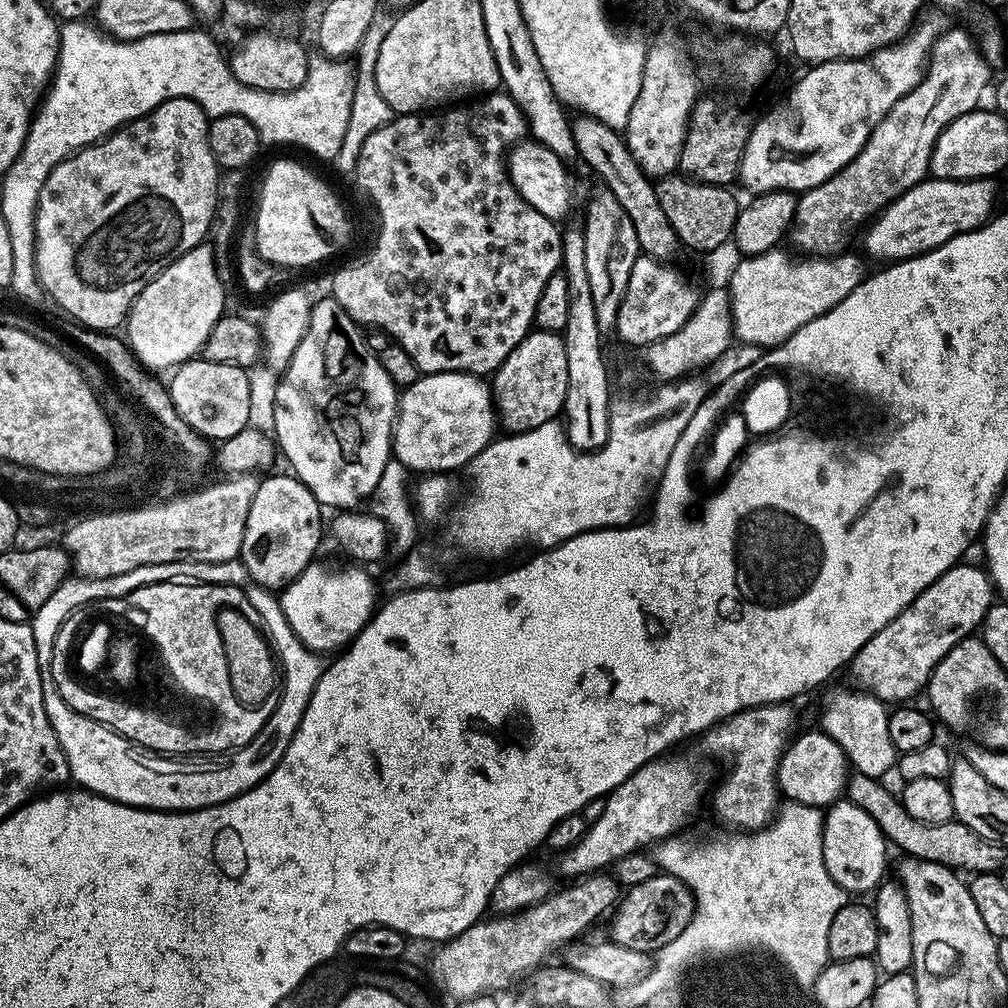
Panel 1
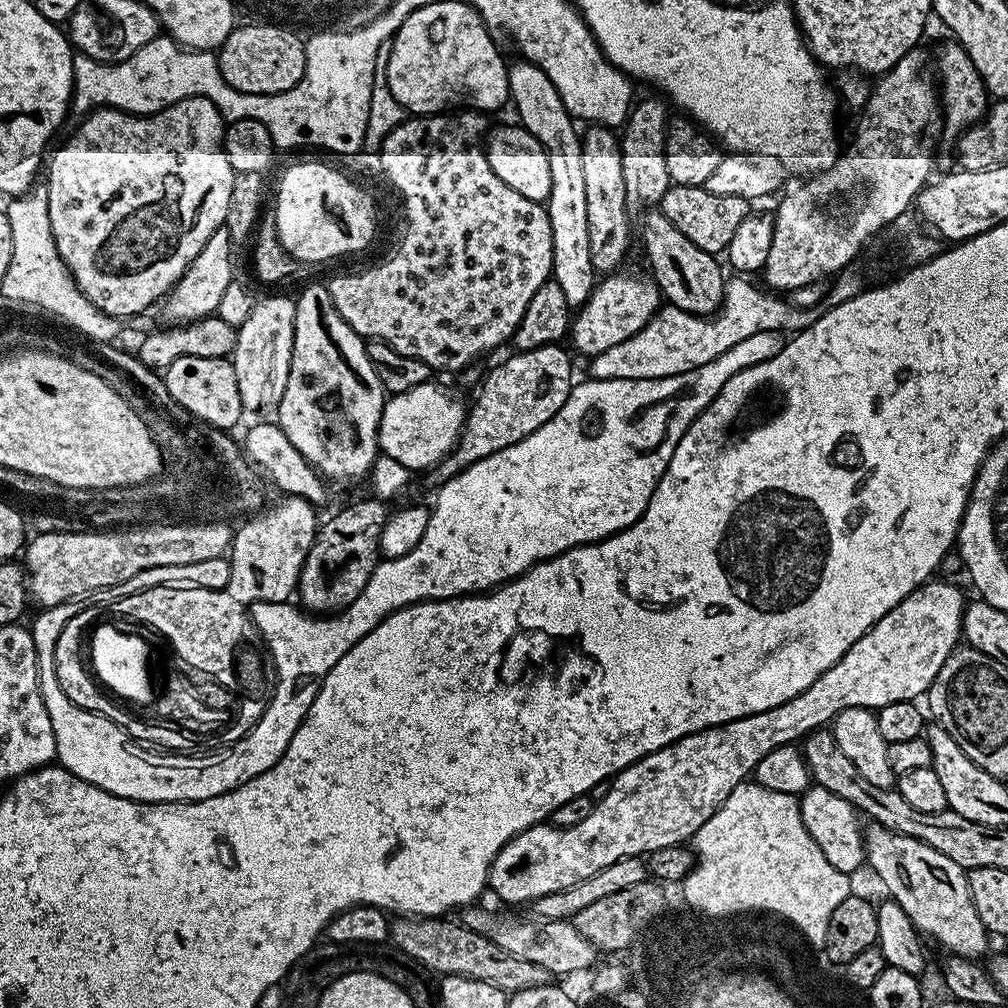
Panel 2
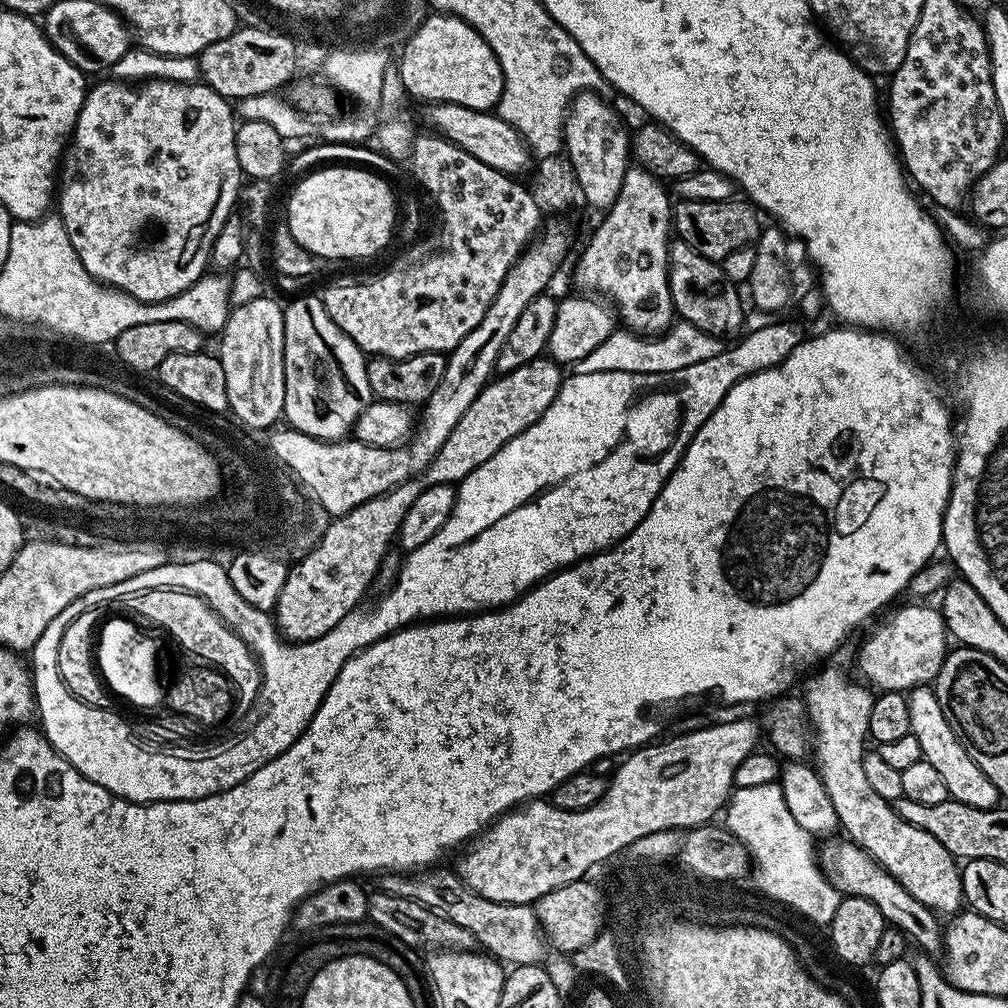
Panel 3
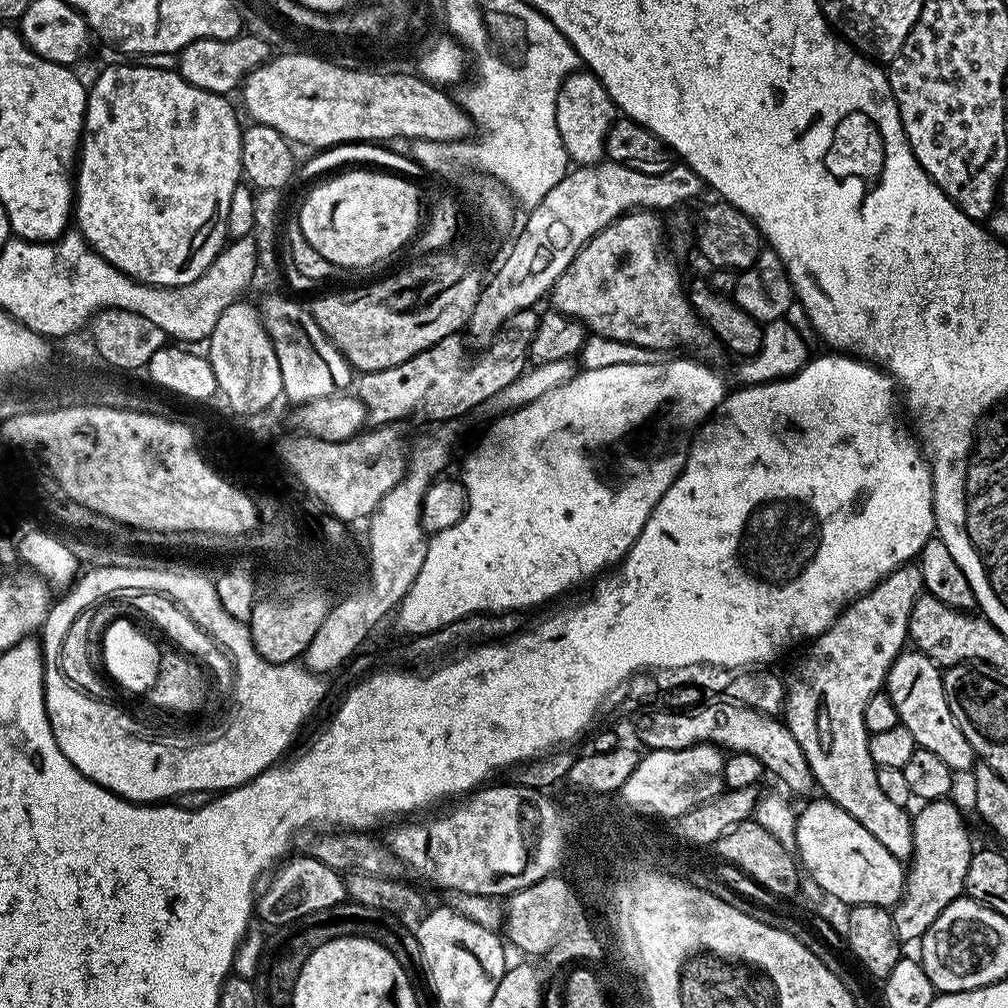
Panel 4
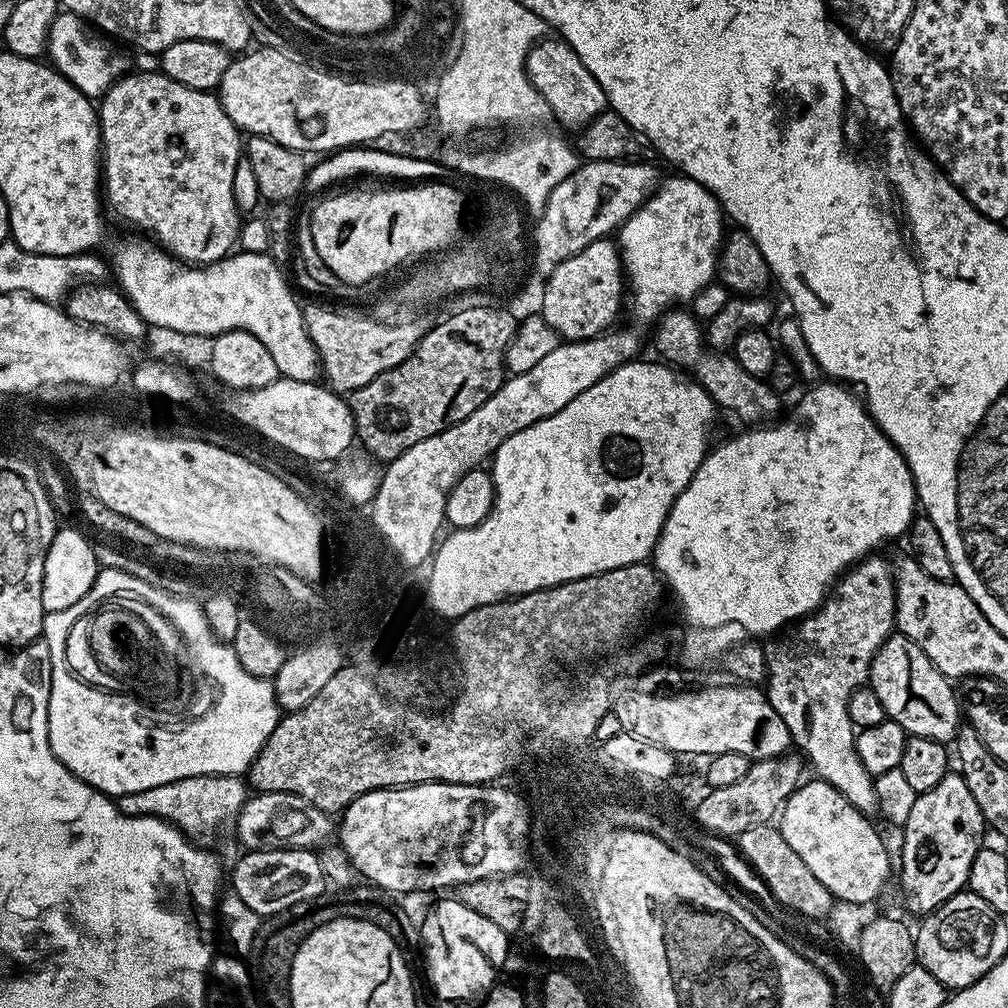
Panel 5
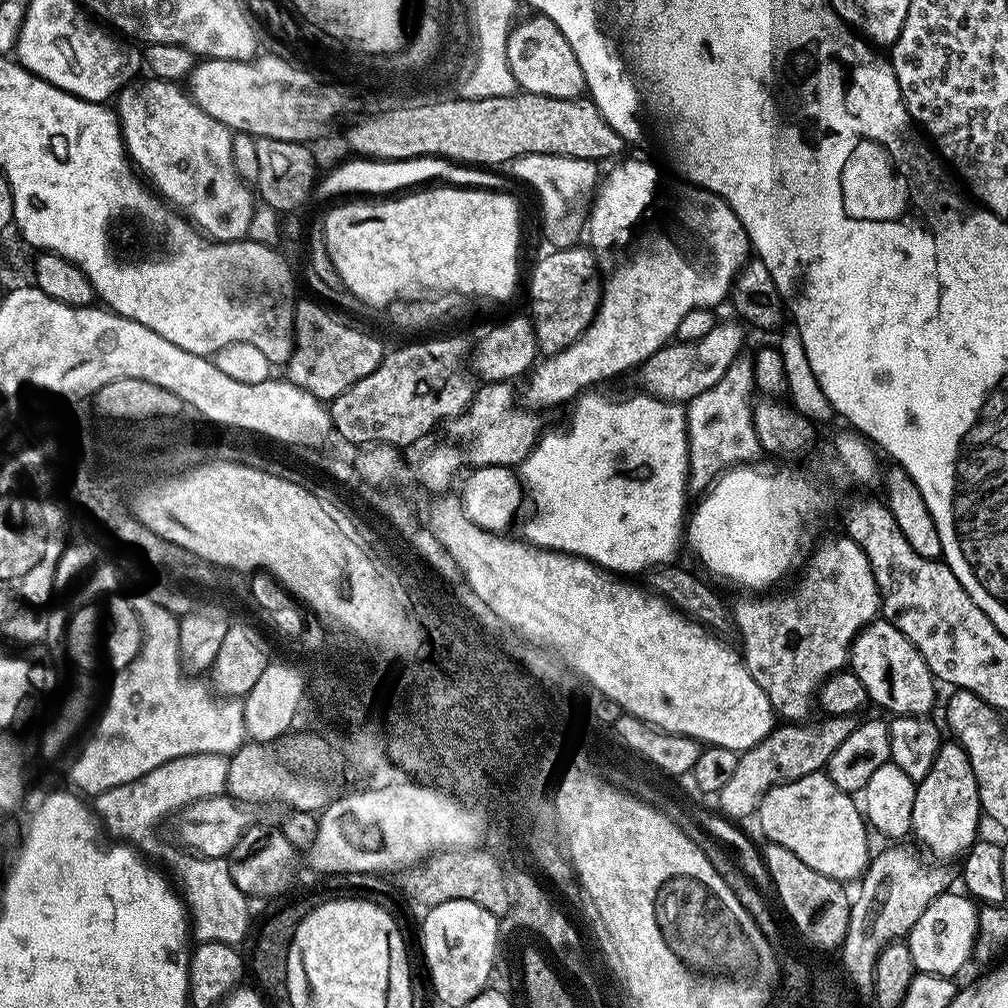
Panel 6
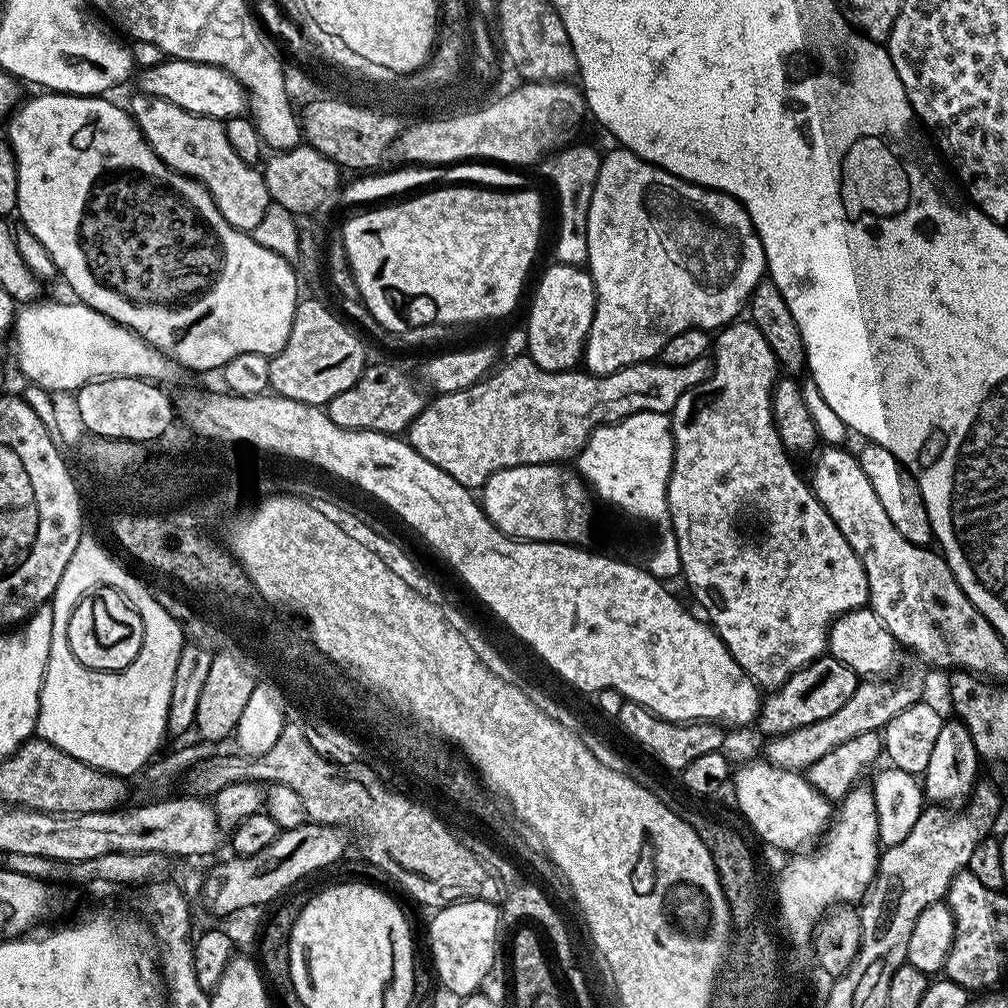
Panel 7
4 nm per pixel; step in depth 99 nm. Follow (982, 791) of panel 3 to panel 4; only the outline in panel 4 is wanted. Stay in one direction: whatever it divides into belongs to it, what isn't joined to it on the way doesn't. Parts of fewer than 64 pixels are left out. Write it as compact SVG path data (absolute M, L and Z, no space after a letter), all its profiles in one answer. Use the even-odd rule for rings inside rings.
M915 650L901 652L888 667L886 691L890 702L894 702L894 710L898 710L900 724L906 730L910 730L910 734L914 734L919 747L930 750L930 754L936 754L953 773L967 773L973 767L972 747L970 742L966 742L962 730L958 730L954 714L950 714L944 677L941 669L929 656Z

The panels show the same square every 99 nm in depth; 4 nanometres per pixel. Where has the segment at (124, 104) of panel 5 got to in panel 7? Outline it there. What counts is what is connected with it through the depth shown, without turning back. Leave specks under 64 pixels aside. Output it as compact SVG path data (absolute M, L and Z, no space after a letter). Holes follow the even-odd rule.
M136 94L133 98L130 115L154 154L158 154L166 166L202 184L230 226L251 233L252 228L262 222L262 214L266 214L270 203L264 173L259 167L242 162L242 158L234 154L221 121L190 114L170 102L154 100L143 94Z

